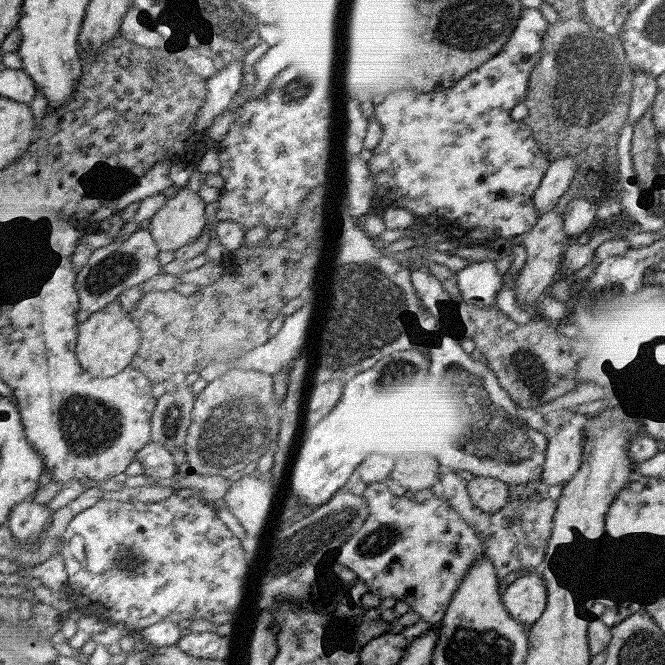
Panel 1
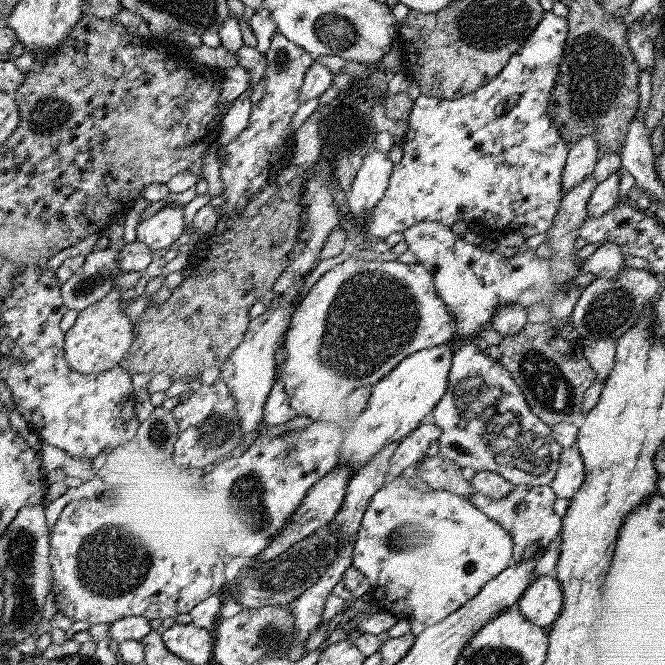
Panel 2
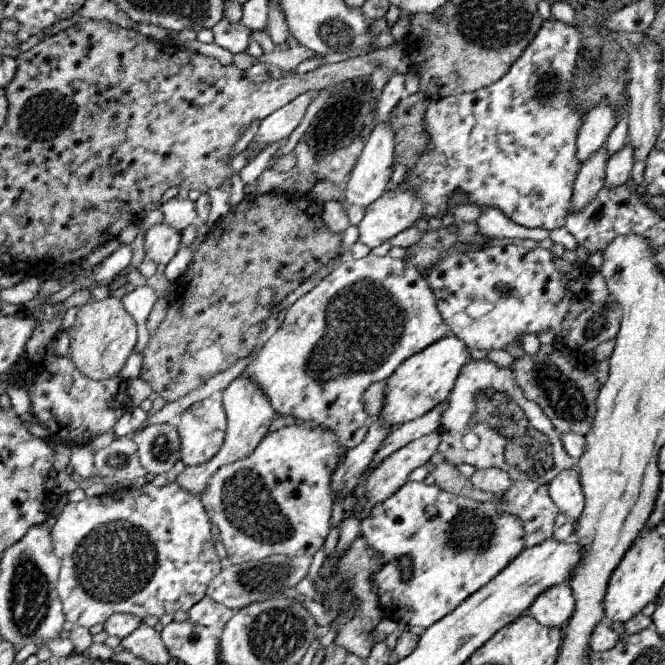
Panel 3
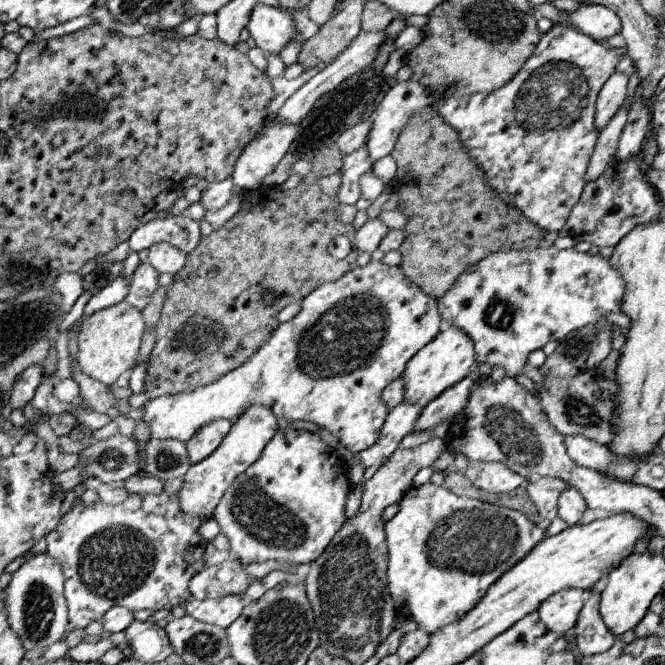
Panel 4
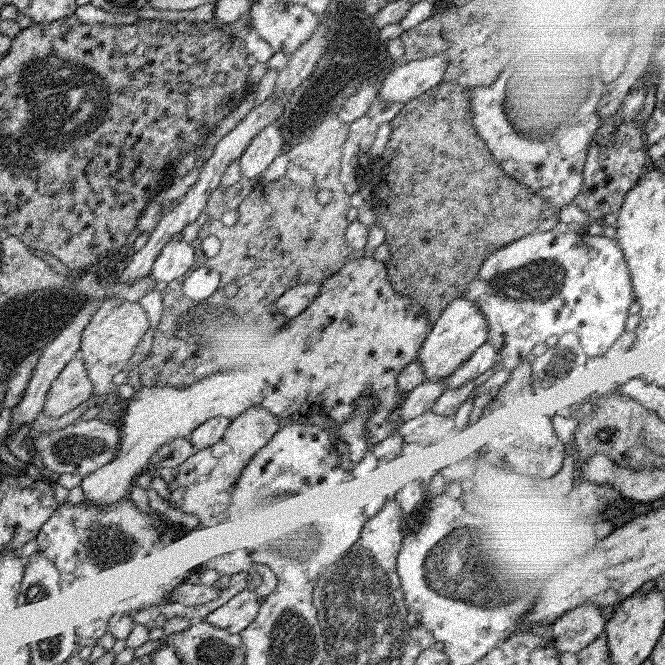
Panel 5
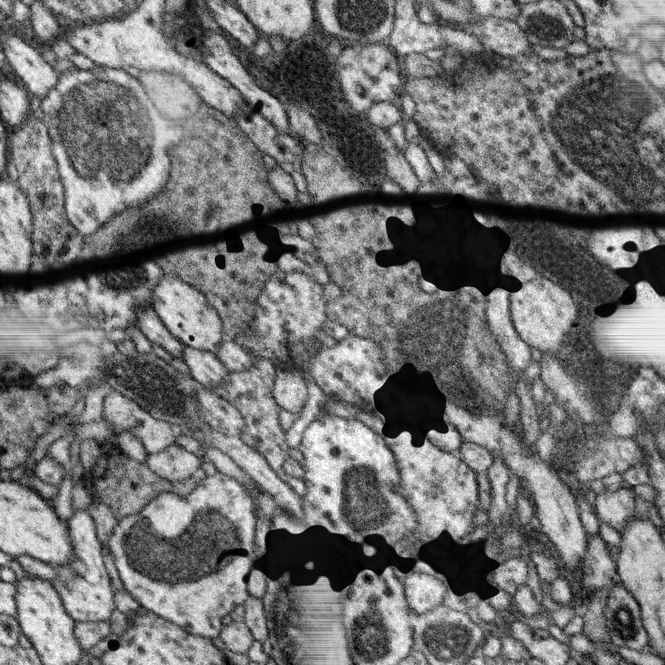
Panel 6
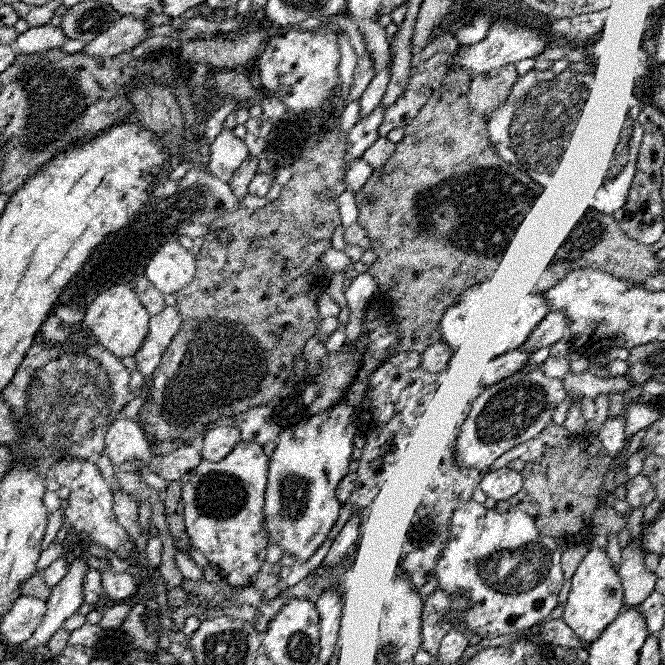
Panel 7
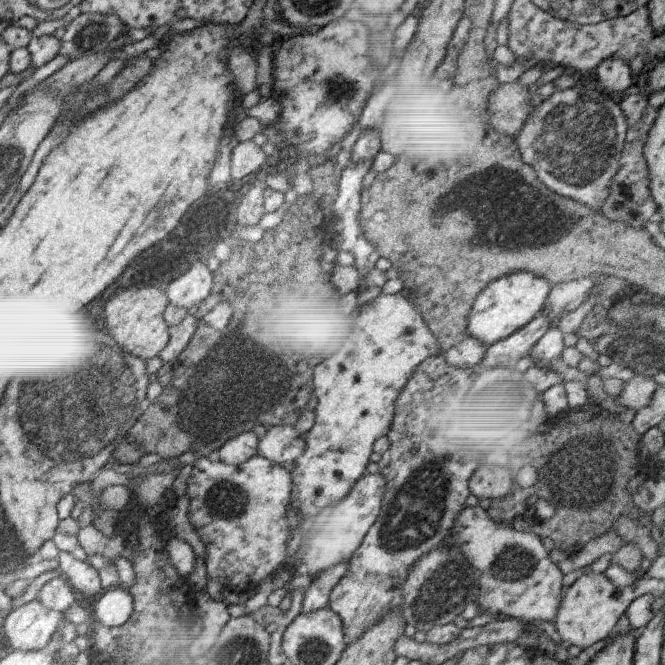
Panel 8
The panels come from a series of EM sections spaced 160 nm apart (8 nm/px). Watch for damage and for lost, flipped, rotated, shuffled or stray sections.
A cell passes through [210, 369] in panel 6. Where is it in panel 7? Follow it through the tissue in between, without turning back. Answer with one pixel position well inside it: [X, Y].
[491, 372]

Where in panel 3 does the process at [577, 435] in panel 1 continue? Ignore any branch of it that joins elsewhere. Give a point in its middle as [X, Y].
[566, 491]

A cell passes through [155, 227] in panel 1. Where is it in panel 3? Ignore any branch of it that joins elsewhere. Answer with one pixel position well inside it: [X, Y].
[162, 244]

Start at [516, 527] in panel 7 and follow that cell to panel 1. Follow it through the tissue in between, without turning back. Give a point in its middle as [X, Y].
[416, 552]

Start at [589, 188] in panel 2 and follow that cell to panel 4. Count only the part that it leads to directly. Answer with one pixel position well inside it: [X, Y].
[606, 153]

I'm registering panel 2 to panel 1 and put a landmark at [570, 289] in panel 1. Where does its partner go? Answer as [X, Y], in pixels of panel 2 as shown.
[583, 291]

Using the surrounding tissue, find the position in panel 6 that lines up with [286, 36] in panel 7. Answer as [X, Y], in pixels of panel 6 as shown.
[374, 56]

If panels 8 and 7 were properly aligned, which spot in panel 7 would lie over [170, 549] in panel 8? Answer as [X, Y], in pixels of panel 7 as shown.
[165, 547]

